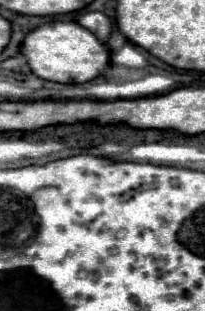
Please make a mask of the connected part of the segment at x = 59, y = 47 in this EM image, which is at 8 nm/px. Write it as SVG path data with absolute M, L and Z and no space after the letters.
M52 21L30 31L22 41L22 55L32 73L56 83L86 83L98 77L110 63L110 53L102 41L74 21Z

